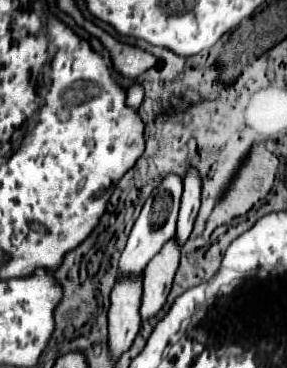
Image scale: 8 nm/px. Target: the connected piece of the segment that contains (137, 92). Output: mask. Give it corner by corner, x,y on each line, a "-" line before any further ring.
134,83
134,85
128,89
128,93
126,93
126,105
132,107
132,109
138,109
140,103
142,103
142,97
144,97
144,89
142,89
142,85

